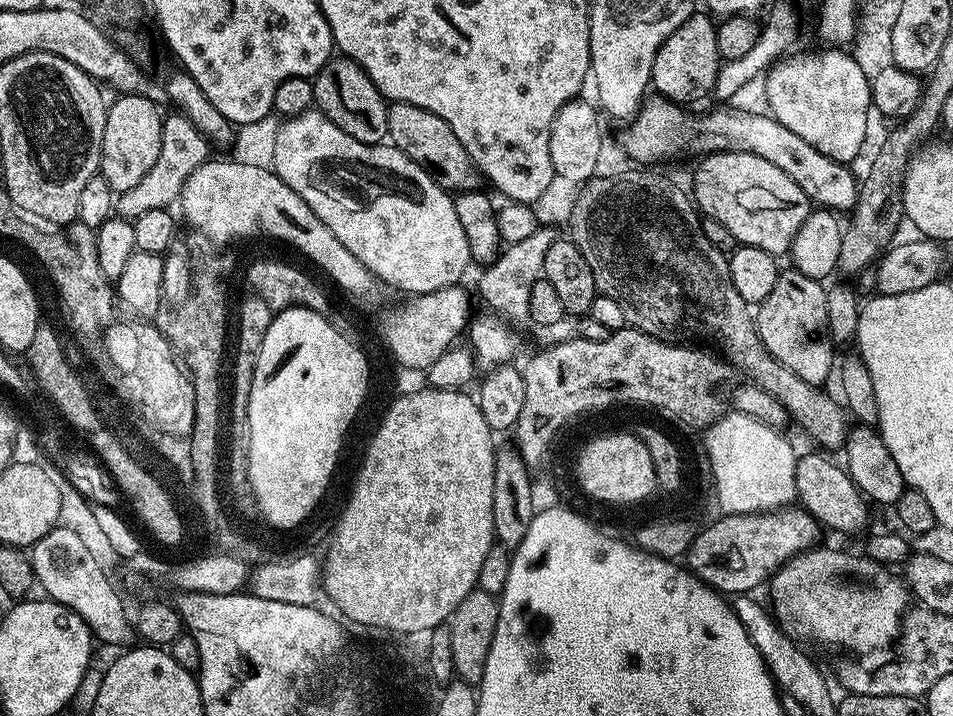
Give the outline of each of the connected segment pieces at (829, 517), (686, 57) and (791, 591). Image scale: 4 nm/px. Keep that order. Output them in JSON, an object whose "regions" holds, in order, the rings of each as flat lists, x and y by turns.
{"regions":[[[820,450,815,451,808,452,805,456,803,453,797,462,795,481,797,483,796,500,799,507,810,513,825,529,833,528,836,532,862,531,868,524,869,501,860,493,855,482,849,478,847,471,828,457,831,455]],[[694,14,658,50,652,67,651,87,667,100,674,100,681,106,691,105,691,100,700,100,711,93,714,82,718,78,721,66,716,41,716,24,708,14]],[[822,546,808,548,796,556,790,557,784,565,771,575,772,604,770,603,770,611,781,628,789,634,795,634,797,637,805,636,806,639,813,640,816,644,825,644,828,648,845,648,848,654,856,654,852,652,876,652,879,648,886,647,887,644,895,645,899,641,904,617,910,608,910,603,908,604,908,600,910,601,910,589,897,573,896,577,892,572,895,571,889,565,880,564,878,561,874,561,871,557,860,552,859,554,856,552,843,552,840,548,822,548]]]}

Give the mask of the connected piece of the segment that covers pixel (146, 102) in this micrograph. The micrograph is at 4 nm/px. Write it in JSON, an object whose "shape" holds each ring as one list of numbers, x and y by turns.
{"shape":[[120,94,115,97,116,101,107,105,104,113,104,133,102,134,102,150,100,151,100,171,99,175,110,182,113,193,119,194,126,190,131,190,133,186,138,186,142,178,154,166,158,159,158,150,162,150,162,126,164,116,159,112,157,101,138,96,135,94]]}

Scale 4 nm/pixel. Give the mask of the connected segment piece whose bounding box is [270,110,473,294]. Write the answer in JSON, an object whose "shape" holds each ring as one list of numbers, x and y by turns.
{"shape":[[309,110,287,117,279,125,270,157,271,167,278,178,290,186,343,246,385,285,393,284,398,291,408,292,404,294,419,294,451,288,463,281,460,279,473,259,462,222,458,222,453,197,438,187,422,166,406,158,406,154,384,142,358,142,350,138,350,134,338,130,338,126,318,110]]}

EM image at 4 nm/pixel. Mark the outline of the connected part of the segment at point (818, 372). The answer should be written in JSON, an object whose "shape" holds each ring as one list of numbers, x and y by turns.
{"shape":[[795,270,781,271,778,282,774,282,774,290,765,298,754,312,756,333,762,338,766,350,782,366,794,370,802,382,810,382,814,386,827,385,828,375,833,375,834,360,832,364,833,341,830,339,828,323,826,322,826,298,828,297,825,285,821,281,810,278,806,274]]}

